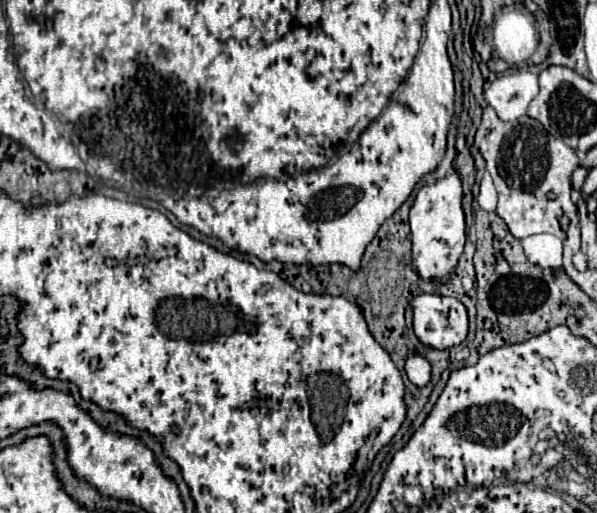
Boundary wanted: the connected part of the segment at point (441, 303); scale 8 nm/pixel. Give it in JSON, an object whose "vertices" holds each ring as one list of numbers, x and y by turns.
{"vertices":[[417,295,411,305,413,331,423,345,443,351,465,341,467,311,457,299,441,295]]}

